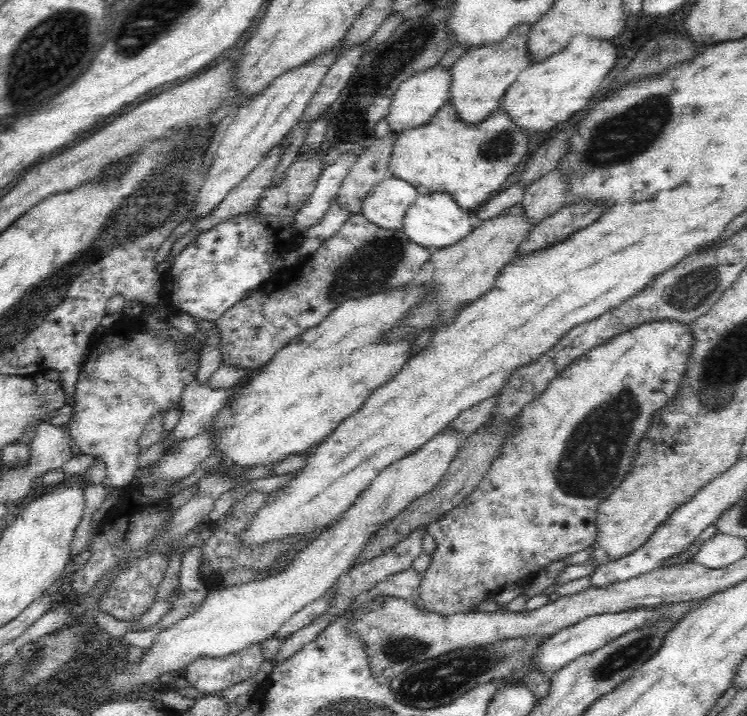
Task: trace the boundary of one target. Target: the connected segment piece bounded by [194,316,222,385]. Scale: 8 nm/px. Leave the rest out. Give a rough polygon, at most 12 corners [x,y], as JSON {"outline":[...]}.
{"outline":[[194,321],[208,336],[196,380],[207,385],[221,365],[221,338],[215,322]]}

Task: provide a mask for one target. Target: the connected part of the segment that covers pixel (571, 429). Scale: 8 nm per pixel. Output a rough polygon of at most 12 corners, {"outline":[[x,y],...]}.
{"outline":[[690,324],[579,356],[427,527],[420,611],[592,546]]}

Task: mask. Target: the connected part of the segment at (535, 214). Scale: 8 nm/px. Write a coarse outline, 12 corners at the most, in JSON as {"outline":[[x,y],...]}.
{"outline":[[550,171],[528,186],[519,206],[530,225],[565,204],[568,183]]}

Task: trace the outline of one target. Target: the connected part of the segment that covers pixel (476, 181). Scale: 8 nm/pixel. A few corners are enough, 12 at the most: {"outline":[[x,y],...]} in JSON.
{"outline":[[500,108],[402,132],[391,176],[476,210],[529,151]]}

